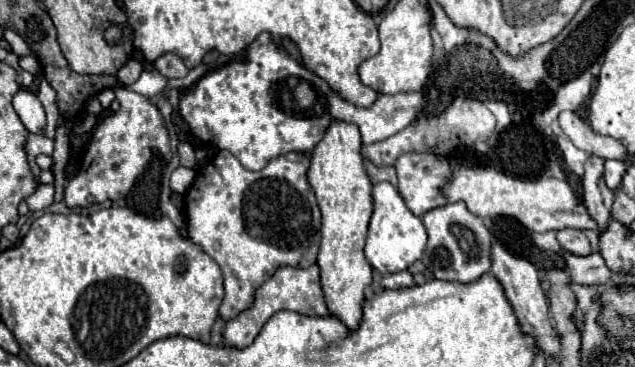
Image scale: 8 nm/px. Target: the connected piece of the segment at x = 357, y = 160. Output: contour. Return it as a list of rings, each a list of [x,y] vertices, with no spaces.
[[[332,120],[324,138],[314,146],[308,182],[314,188],[318,206],[322,210],[322,242],[318,252],[320,282],[330,308],[350,330],[358,328],[362,318],[364,288],[372,282],[372,268],[364,256],[364,240],[372,216],[372,180],[364,166],[362,136],[356,124]]]

